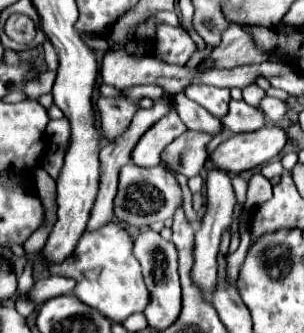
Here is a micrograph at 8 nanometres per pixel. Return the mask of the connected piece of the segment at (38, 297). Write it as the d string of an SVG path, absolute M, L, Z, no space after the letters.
M52 275L52 277L46 277L46 279L42 279L42 281L36 281L36 283L32 285L32 289L26 293L26 297L28 297L34 305L42 305L46 299L72 293L74 287L76 287L76 281L74 281L74 279L60 277L60 275Z

